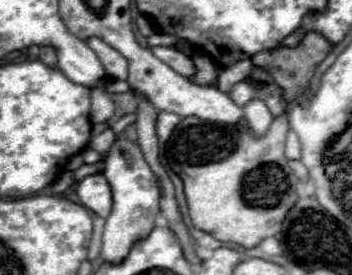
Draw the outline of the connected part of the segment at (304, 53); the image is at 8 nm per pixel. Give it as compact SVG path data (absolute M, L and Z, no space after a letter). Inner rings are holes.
M306 34L302 46L298 48L276 48L272 52L258 52L254 62L268 68L280 86L288 86L288 102L294 102L296 96L308 88L308 82L314 74L314 68L326 58L332 50L332 44L326 42L320 34Z

